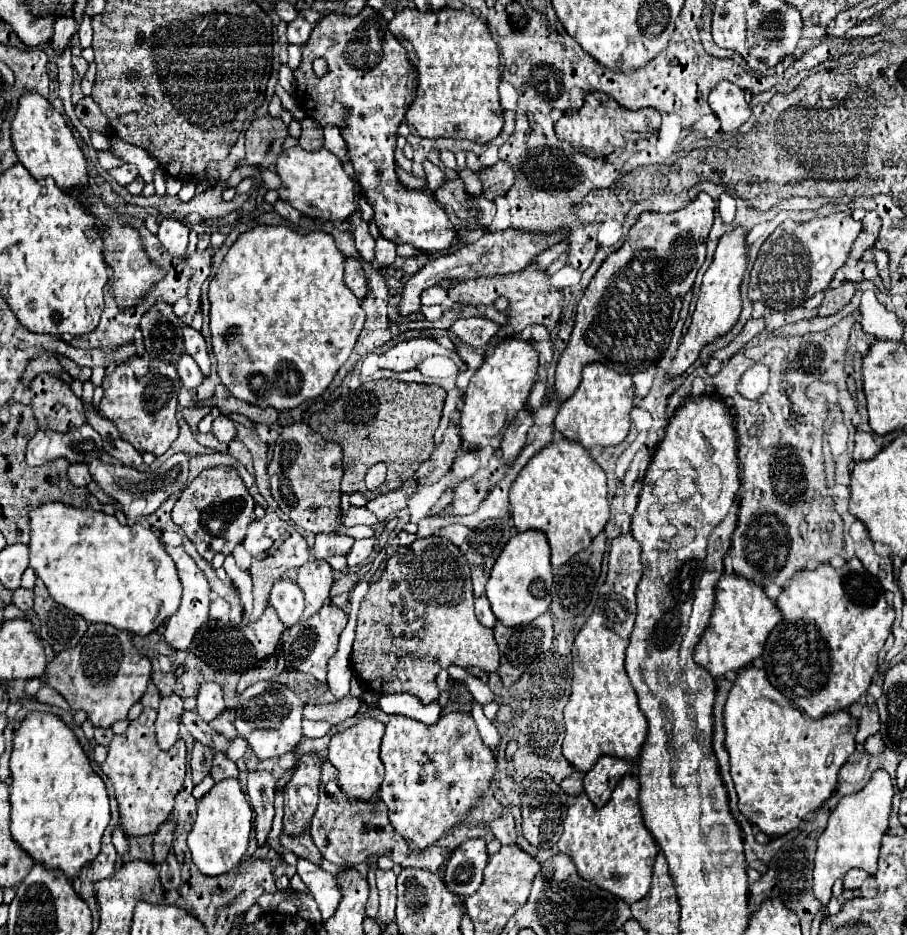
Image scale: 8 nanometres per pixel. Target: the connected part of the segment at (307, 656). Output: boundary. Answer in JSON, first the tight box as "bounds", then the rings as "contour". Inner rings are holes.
{"bounds":[282,604,348,682],"contour":[[[324,604],[314,616],[300,620],[292,628],[288,628],[284,634],[284,644],[282,644],[286,670],[306,672],[306,674],[312,674],[316,680],[326,682],[326,666],[328,666],[328,660],[338,650],[338,638],[340,638],[340,632],[344,630],[346,622],[348,622],[348,618],[338,606]]]}

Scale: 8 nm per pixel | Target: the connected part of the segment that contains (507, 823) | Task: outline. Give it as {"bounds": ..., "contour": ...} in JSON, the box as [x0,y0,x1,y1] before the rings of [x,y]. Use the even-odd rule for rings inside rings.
{"bounds":[488,814,516,844],"contour":[[[508,814],[508,816],[502,816],[502,818],[496,818],[488,824],[488,830],[494,834],[494,838],[498,838],[502,844],[514,844],[516,842],[516,826],[514,826],[514,818]]]}

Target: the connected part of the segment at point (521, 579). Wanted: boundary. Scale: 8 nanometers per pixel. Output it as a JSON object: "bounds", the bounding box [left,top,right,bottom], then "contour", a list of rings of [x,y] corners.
{"bounds":[486,532,552,626],"contour":[[[520,532],[510,538],[502,554],[498,556],[492,576],[486,584],[486,598],[490,600],[494,616],[504,626],[528,624],[550,608],[550,586],[552,586],[552,564],[548,540],[542,532]]]}

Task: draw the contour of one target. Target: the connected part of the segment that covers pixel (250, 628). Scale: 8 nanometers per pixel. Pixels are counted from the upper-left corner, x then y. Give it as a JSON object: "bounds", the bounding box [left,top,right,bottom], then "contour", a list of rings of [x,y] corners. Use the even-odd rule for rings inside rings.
{"bounds":[242,606,284,660],"contour":[[[268,606],[258,622],[252,622],[242,628],[248,642],[254,646],[254,656],[264,660],[268,656],[276,656],[280,652],[284,624],[280,622],[276,610]]]}

